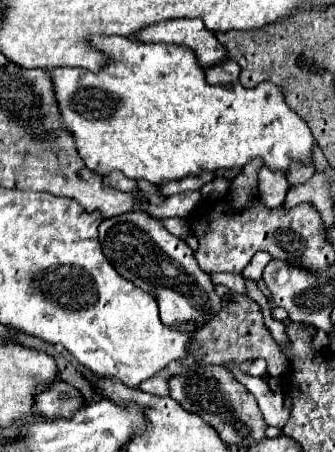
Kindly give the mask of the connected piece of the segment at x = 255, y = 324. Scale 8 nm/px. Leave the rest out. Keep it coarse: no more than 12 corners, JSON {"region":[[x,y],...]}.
{"region":[[229,292],[193,336],[187,356],[141,382],[155,396],[199,365],[265,358],[279,376],[279,346],[259,304]]}

